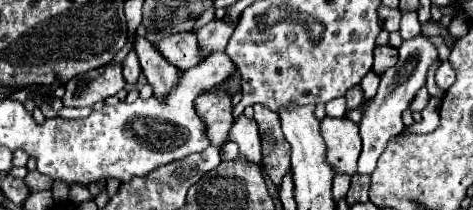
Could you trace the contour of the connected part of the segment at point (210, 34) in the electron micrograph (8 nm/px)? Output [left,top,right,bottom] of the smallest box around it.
[197,19,235,57]

